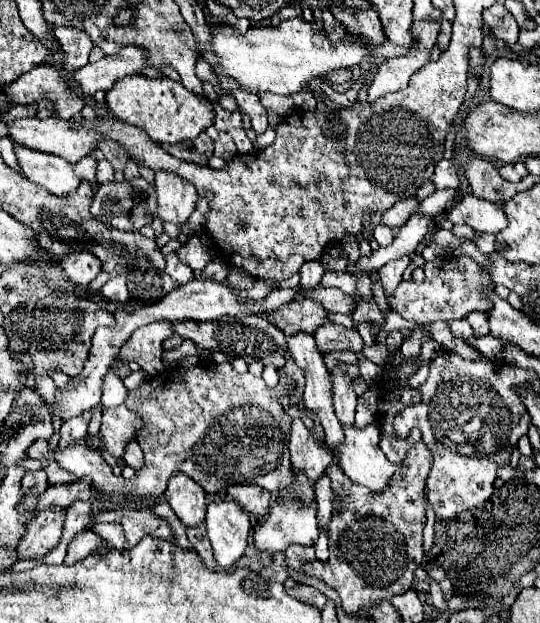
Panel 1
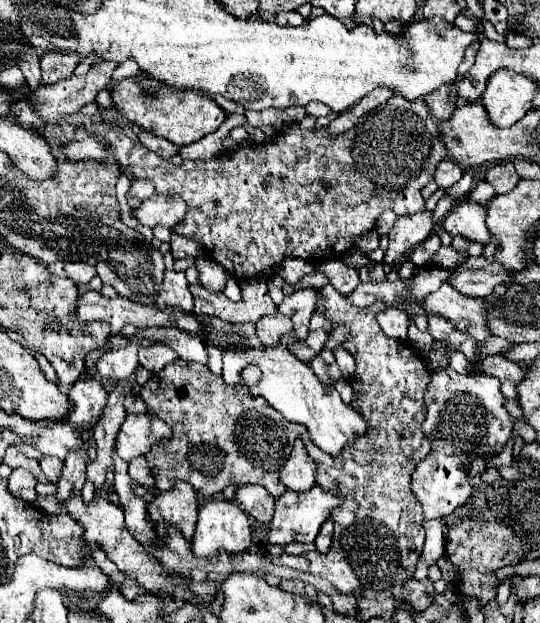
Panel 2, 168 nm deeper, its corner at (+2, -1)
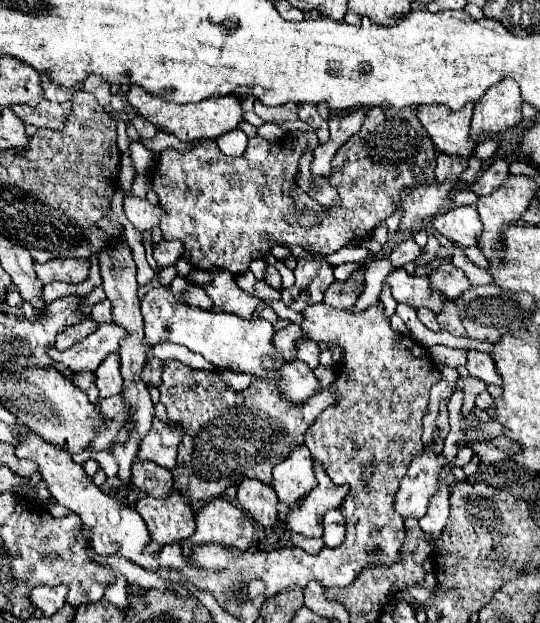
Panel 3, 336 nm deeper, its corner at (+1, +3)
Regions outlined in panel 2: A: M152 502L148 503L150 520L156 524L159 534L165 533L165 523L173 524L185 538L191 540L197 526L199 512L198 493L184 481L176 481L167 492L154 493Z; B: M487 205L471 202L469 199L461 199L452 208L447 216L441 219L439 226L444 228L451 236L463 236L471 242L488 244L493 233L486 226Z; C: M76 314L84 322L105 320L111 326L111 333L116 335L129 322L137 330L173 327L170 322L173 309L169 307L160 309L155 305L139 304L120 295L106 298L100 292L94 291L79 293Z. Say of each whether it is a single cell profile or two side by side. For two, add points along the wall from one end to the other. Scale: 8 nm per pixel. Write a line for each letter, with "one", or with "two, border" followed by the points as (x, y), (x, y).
A: one
B: one
C: one

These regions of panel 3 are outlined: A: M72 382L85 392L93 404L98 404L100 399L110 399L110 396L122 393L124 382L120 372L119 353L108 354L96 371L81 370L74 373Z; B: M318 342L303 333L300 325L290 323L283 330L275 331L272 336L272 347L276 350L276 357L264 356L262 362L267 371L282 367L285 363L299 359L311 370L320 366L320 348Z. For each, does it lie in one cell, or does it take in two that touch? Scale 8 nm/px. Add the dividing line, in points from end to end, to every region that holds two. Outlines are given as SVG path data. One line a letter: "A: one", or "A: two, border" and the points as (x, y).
A: two, border (94, 371), (94, 384), (99, 399)
B: two, border (306, 336), (301, 337), (295, 343), (296, 358)

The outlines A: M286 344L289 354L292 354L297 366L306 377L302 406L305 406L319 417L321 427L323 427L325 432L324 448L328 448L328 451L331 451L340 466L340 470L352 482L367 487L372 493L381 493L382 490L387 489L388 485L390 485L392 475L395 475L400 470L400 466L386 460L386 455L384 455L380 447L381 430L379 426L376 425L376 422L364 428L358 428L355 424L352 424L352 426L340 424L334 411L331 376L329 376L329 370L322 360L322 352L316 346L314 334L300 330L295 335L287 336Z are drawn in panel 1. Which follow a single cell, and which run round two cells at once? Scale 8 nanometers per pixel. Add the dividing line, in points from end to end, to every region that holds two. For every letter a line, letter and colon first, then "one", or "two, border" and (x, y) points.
A: two, border (341, 424), (343, 439), (336, 445), (330, 445), (326, 439)

